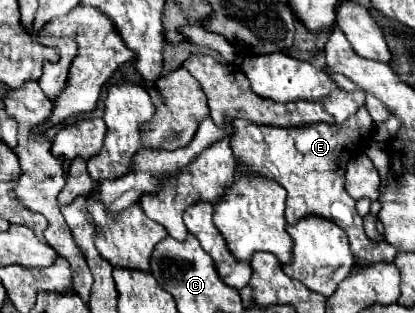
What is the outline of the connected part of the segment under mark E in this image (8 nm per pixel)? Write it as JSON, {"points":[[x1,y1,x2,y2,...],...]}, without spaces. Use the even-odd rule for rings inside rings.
{"points":[[359,108,341,124,315,123,301,127,257,126,237,118,231,148,237,160,251,172,277,180,287,190,287,218,295,222,307,214,317,214,341,226,351,242,355,262,393,262,397,250,385,240,371,242,363,230,363,220,355,210,355,200,345,192,345,168,351,154,357,154,363,138,371,134,373,120,367,108]]}

